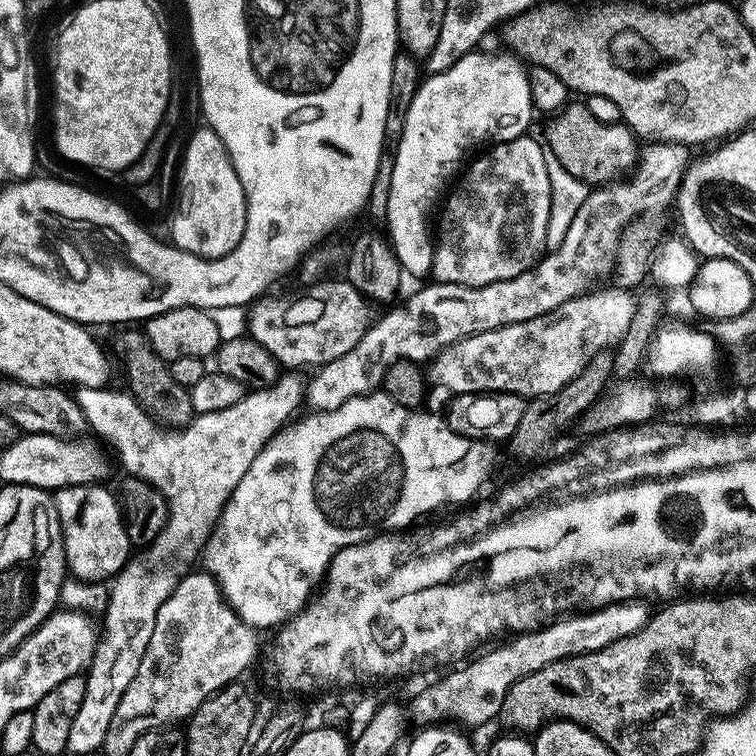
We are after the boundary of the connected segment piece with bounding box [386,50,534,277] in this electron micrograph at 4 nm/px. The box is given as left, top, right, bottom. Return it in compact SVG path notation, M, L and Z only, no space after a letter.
M477 50L458 58L454 66L431 73L427 78L421 79L420 89L414 94L414 102L410 102L410 110L406 110L402 142L398 142L394 174L390 178L390 202L386 202L386 236L401 269L407 275L409 272L412 276L427 277L431 273L434 232L431 227L428 229L428 219L431 216L433 219L434 209L441 203L454 177L461 171L465 163L464 152L475 153L485 146L510 142L529 131L528 123L531 122L532 116L534 117L534 109L530 98L527 69L515 55L498 55L500 54Z

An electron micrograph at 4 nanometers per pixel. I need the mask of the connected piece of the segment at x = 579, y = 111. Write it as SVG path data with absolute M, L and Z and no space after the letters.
M569 102L551 117L548 129L542 135L547 151L574 178L583 180L589 186L603 186L613 181L618 172L625 172L635 165L638 159L638 140L627 124L603 124L590 114L587 103Z

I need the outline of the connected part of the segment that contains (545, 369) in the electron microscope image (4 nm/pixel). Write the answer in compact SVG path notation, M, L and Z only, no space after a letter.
M609 286L598 292L585 291L573 300L562 302L554 310L542 314L538 318L530 318L530 322L514 322L510 326L502 326L498 330L475 332L472 336L462 338L450 346L441 349L433 356L426 368L426 380L429 385L437 384L445 388L448 394L461 392L513 392L516 396L531 398L554 394L566 386L594 358L594 354L605 351L611 345L618 345L627 334L627 327L634 315L636 296L629 289Z

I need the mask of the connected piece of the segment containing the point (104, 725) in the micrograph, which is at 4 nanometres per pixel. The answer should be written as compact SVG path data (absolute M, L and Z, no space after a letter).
M288 370L285 371L274 383L269 384L266 388L254 388L245 391L244 396L238 402L234 402L234 406L226 406L226 410L214 410L213 412L201 412L193 415L192 421L190 421L185 428L177 428L175 430L165 430L161 425L157 424L147 412L141 408L140 403L132 396L131 392L127 390L121 390L121 392L111 392L111 387L105 386L103 388L76 388L74 392L74 399L79 408L84 412L84 422L89 429L93 428L97 432L97 437L102 436L116 451L116 456L120 459L120 464L125 469L123 470L129 476L137 476L142 478L146 482L150 482L150 486L154 486L159 492L166 498L168 503L168 517L166 522L162 526L162 530L158 534L158 538L154 538L154 542L148 545L147 548L137 551L135 555L129 559L125 564L123 570L110 584L110 591L108 594L108 607L102 613L102 620L104 620L104 628L102 624L102 631L99 633L96 641L96 653L92 659L91 664L86 669L86 675L84 676L86 684L85 698L82 700L82 704L78 709L78 714L74 717L74 722L71 723L69 742L67 751L71 752L92 752L95 750L103 749L104 739L106 738L106 730L110 730L110 721L114 718L114 710L118 710L118 702L122 702L122 694L126 694L126 686L130 686L130 682L134 682L134 674L138 674L138 665L142 662L142 654L146 654L146 646L150 646L150 634L154 634L154 618L158 618L158 610L162 610L162 602L166 602L166 598L170 598L170 594L174 594L174 586L178 586L178 582L182 577L188 575L193 571L194 565L192 564L201 559L204 544L210 538L210 534L216 529L216 524L220 521L220 515L230 494L234 490L234 486L238 486L238 482L242 482L242 474L246 474L246 470L250 470L250 462L254 462L254 458L258 458L258 454L262 449L275 438L276 433L289 423L297 415L296 412L300 408L300 403L303 405L306 400L306 380L299 371Z

